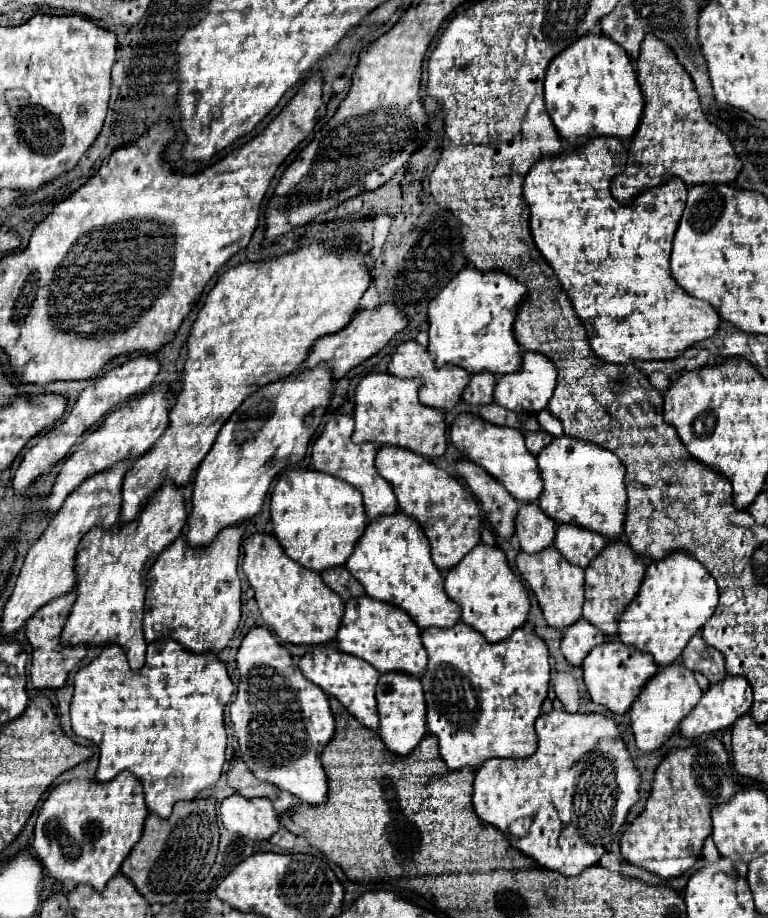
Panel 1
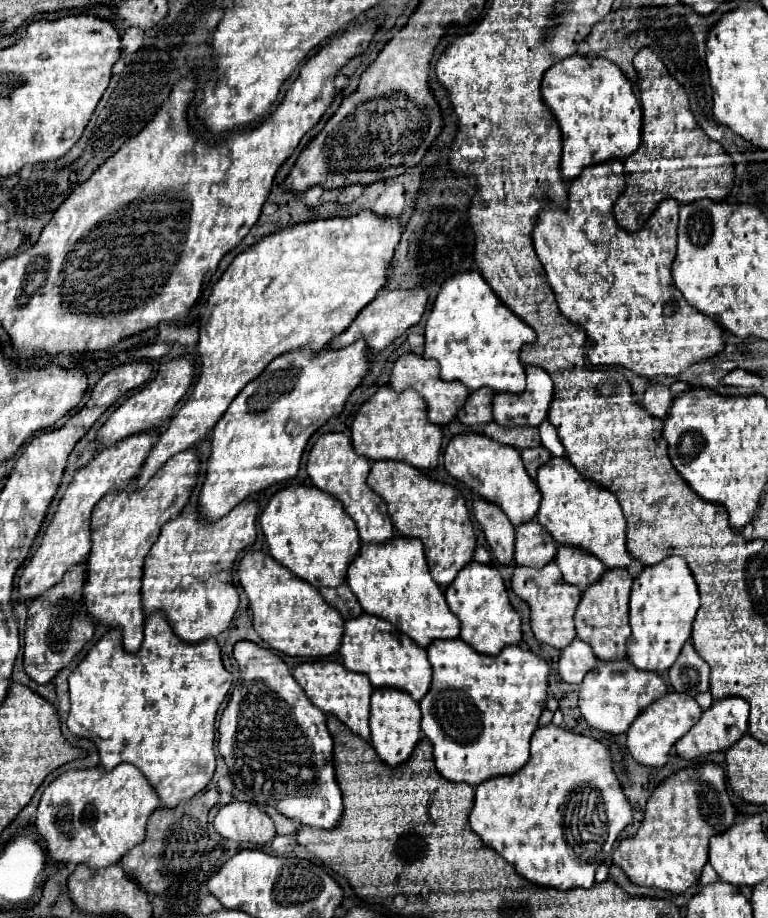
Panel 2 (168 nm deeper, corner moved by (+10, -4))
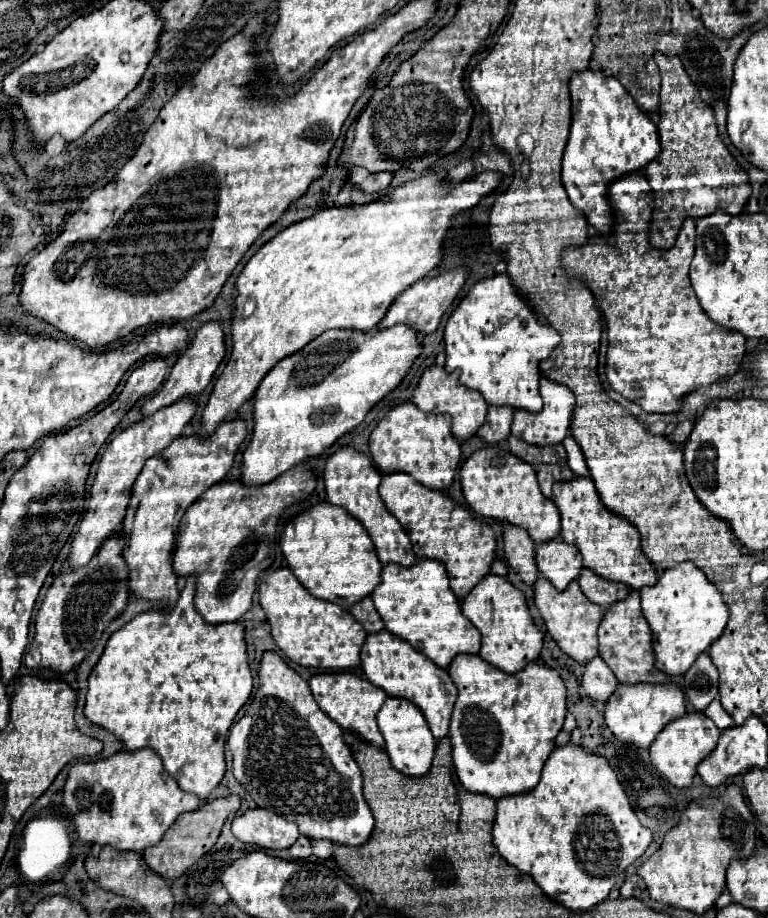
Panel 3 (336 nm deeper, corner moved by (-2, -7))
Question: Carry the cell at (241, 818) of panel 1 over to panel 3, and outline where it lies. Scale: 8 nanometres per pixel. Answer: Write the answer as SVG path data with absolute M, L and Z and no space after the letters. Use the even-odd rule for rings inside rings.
M265 808L247 810L245 814L235 816L231 822L231 830L235 838L245 844L273 850L289 848L299 838L297 824Z

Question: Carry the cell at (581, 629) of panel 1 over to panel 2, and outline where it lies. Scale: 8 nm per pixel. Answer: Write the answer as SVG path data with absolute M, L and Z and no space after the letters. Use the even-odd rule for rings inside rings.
M575 639L569 647L561 651L559 659L559 675L567 683L581 683L593 667L597 667L597 657L593 655L591 647L581 639Z

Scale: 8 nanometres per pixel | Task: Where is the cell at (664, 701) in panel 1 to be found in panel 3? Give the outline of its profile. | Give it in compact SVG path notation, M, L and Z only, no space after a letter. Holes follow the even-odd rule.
M687 712L681 718L675 718L669 722L653 740L649 746L651 752L651 764L677 788L687 788L693 782L693 776L697 774L697 762L705 758L713 746L717 744L721 730L715 726L711 718L707 718L703 712Z

